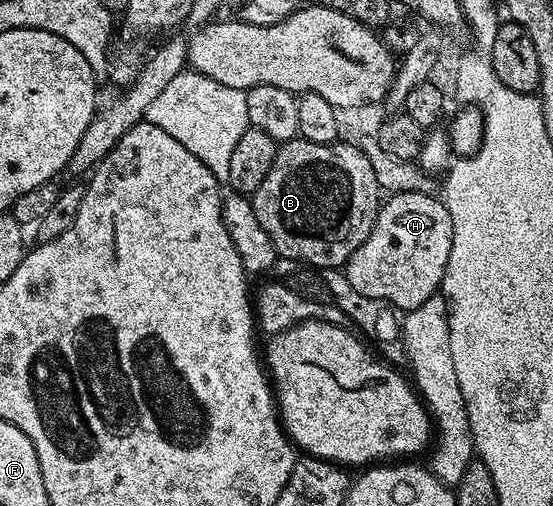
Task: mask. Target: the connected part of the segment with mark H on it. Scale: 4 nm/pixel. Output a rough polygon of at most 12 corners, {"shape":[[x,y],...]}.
{"shape":[[393,193],[343,271],[407,312],[443,287],[450,212]]}

